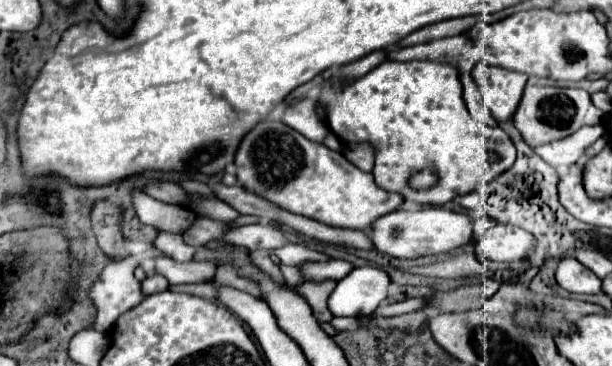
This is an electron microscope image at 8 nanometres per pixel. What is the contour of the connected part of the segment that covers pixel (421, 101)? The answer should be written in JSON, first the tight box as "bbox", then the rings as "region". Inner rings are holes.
{"bbox":[320,60,516,204],"region":[[[386,60],[380,66],[372,68],[368,74],[356,78],[352,84],[344,80],[326,80],[320,92],[320,104],[326,112],[326,124],[332,128],[332,132],[342,142],[370,142],[376,150],[376,164],[374,164],[374,180],[380,188],[388,192],[398,192],[404,196],[404,200],[412,200],[418,204],[446,204],[454,196],[470,194],[472,190],[478,190],[480,186],[492,182],[496,176],[506,172],[514,160],[516,160],[516,148],[512,146],[510,136],[500,128],[488,128],[480,122],[476,122],[464,100],[462,100],[463,88],[458,78],[458,70],[450,64],[438,64],[438,62],[396,62]],[[488,154],[496,154],[498,160],[488,160]],[[424,168],[434,168],[438,174],[438,184],[428,190],[414,190],[408,184],[408,178],[414,172],[420,172]]]}

